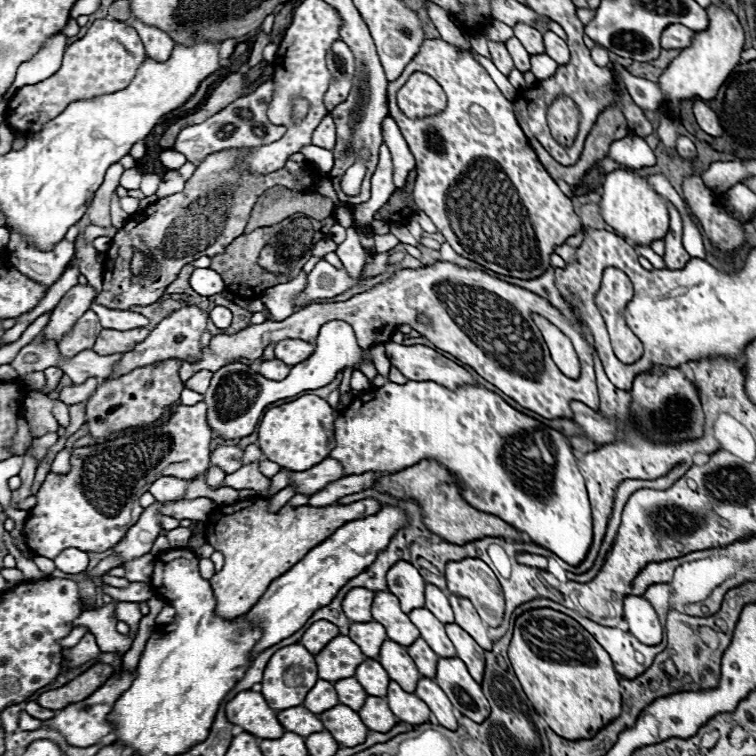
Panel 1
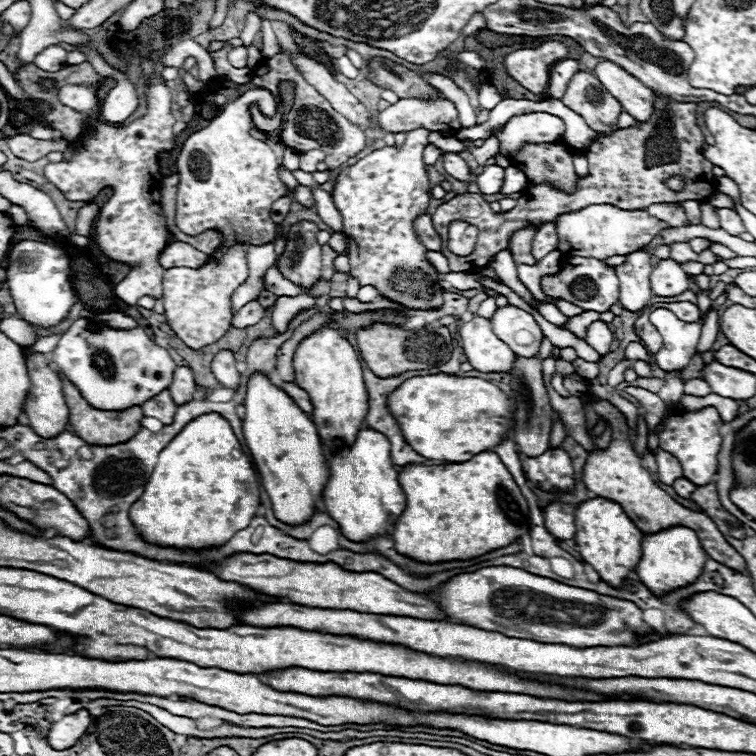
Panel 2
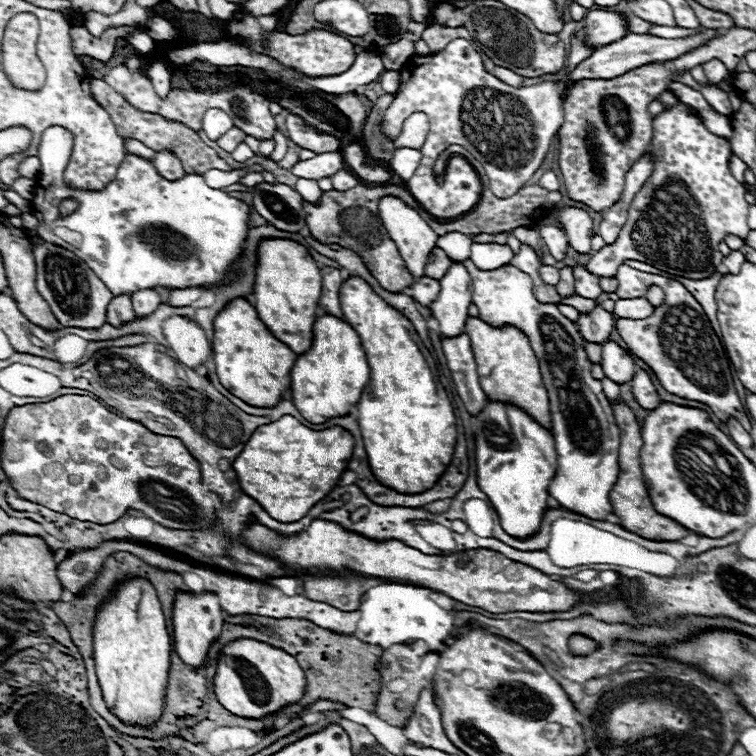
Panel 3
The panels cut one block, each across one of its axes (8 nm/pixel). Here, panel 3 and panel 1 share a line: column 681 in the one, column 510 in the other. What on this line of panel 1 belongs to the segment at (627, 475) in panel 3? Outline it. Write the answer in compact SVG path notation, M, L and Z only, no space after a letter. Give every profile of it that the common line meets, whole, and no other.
M422 460L406 470L388 474L388 476L380 478L374 484L374 488L378 492L388 492L396 498L418 500L424 510L424 524L428 526L430 532L442 536L446 542L466 544L466 540L482 540L486 536L500 536L500 538L510 538L510 540L518 540L518 542L524 542L524 538L526 538L526 542L530 542L530 538L524 532L518 532L514 526L506 524L498 516L480 512L480 510L472 508L470 504L466 504L466 500L460 494L460 488L456 486L454 474L436 460Z

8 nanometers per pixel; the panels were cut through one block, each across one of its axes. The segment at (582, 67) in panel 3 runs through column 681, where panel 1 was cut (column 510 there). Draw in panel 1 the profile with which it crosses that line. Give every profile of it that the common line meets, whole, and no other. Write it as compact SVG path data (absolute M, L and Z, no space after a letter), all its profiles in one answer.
M510 38L504 44L506 44L506 48L508 48L508 52L510 52L516 68L520 72L528 72L530 70L530 54L522 48L522 44L518 42L518 38Z

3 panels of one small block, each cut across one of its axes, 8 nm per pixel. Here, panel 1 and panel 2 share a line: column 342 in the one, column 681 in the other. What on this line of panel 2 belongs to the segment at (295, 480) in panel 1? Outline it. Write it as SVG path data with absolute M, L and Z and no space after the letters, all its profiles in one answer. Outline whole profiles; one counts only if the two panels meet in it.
M656 448L656 464L658 464L658 478L662 484L670 486L674 480L684 476L680 462L662 448Z

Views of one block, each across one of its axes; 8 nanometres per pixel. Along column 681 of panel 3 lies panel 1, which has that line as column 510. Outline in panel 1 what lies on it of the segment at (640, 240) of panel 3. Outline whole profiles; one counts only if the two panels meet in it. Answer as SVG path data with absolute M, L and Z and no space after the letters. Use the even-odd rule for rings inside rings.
M424 40L420 52L408 62L402 76L388 84L388 106L390 116L396 120L416 158L418 176L414 184L414 202L432 218L438 232L444 234L446 242L460 256L470 258L492 272L514 276L520 280L542 276L546 268L550 268L550 256L554 254L556 246L562 246L566 238L574 236L582 222L574 214L570 198L560 192L558 184L550 178L550 174L544 170L538 156L530 148L528 138L516 122L512 102L504 98L486 70L470 56L470 52L462 52L442 40ZM412 72L426 72L444 88L448 96L448 108L442 114L410 120L400 112L400 108L396 106L396 92L398 88L402 88ZM472 106L480 106L484 110L484 120L472 116ZM432 136L440 136L440 150L432 148Z

